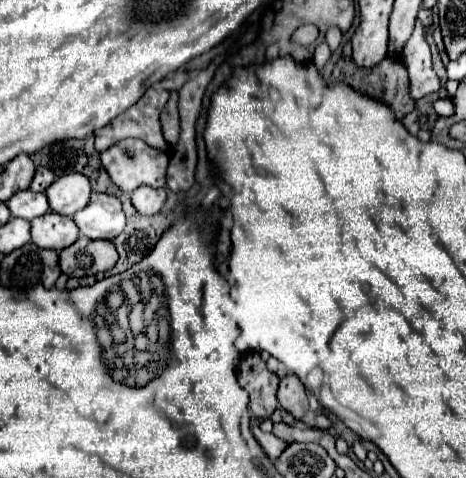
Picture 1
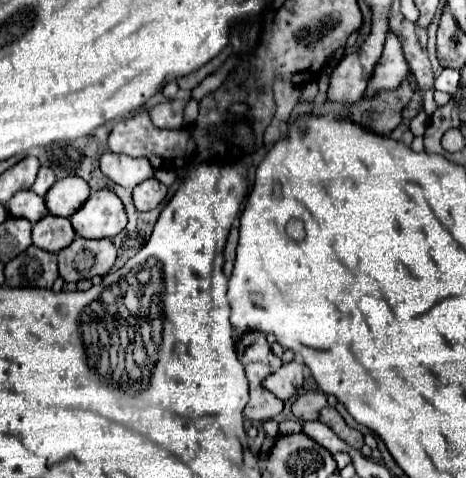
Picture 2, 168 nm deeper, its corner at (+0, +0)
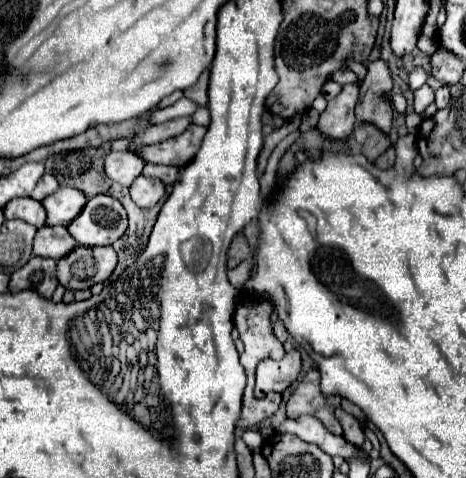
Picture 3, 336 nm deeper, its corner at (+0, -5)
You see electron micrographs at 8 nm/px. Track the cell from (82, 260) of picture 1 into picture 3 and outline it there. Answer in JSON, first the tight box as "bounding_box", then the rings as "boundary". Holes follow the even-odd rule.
{"bounding_box":[58,246,116,290],"boundary":[[[76,246],[58,260],[58,282],[66,290],[86,290],[110,278],[116,268],[116,252],[112,246],[88,248]]]}

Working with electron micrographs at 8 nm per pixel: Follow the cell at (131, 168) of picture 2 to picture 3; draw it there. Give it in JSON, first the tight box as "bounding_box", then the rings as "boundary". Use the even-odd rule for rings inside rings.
{"bounding_box":[104,152,144,186],"boundary":[[[110,152],[106,156],[106,166],[104,172],[110,180],[122,184],[122,186],[130,186],[144,168],[144,160],[140,156],[136,156],[134,152]]]}

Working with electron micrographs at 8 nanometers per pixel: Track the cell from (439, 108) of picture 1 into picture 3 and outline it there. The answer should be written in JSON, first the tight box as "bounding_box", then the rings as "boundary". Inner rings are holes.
{"bounding_box":[414,84,435,112],"boundary":[[[424,84],[422,88],[418,88],[416,92],[414,92],[414,108],[416,108],[416,112],[422,112],[428,104],[432,104],[435,100],[435,93],[428,84]]]}

